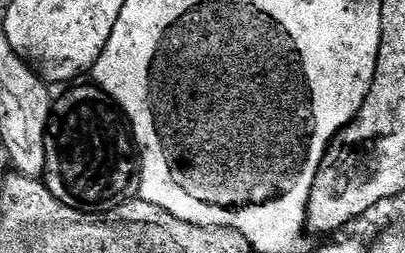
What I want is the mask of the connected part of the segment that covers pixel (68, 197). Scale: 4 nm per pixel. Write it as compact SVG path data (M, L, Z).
M83 84L64 89L67 91L54 99L47 123L45 168L41 178L61 204L102 214L138 195L141 158L120 106L98 86L79 85Z

